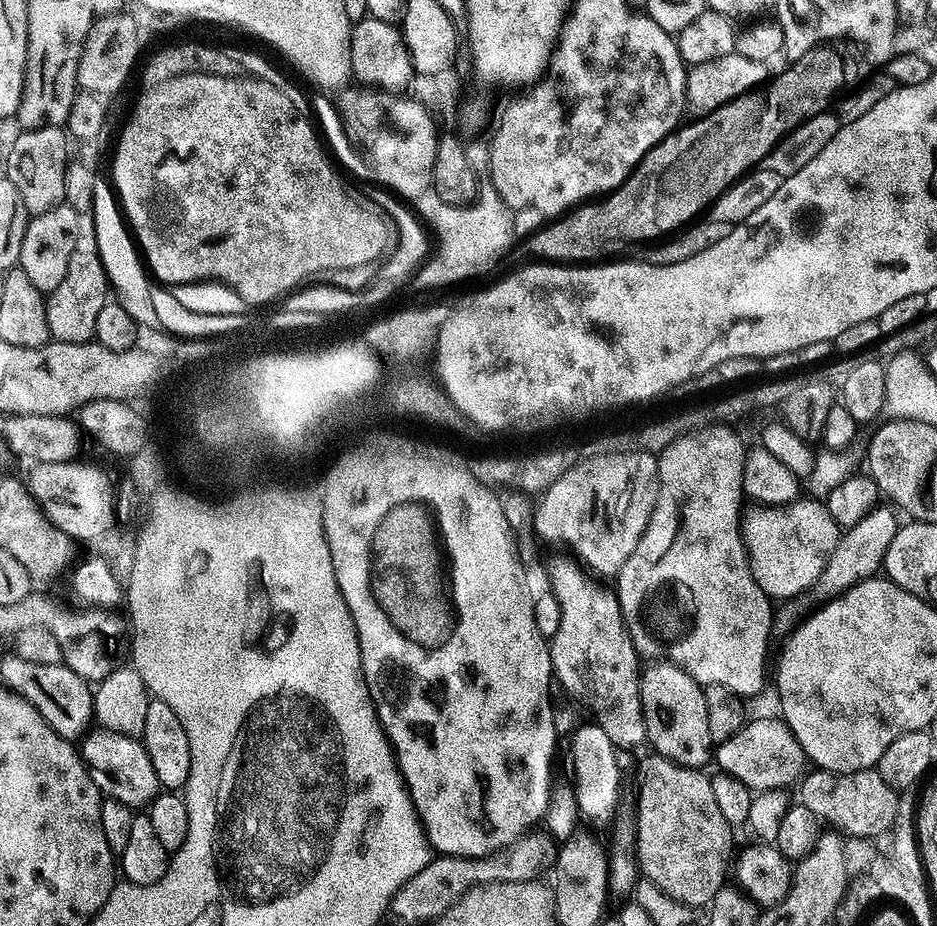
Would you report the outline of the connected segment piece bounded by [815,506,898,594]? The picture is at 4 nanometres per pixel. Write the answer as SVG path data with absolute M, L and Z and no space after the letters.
M880 507L869 508L861 520L854 522L854 526L845 528L839 533L826 570L822 570L820 581L816 583L815 591L817 593L839 594L847 588L861 584L864 580L873 579L881 571L884 554L890 546L890 542L894 540L898 519L896 520L897 513L891 507L888 507L889 509Z

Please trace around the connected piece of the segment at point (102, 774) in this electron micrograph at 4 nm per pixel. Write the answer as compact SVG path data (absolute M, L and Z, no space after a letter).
M96 726L83 733L79 744L78 756L88 769L89 778L101 793L104 792L105 797L126 802L134 810L143 809L156 799L161 791L158 774L154 774L154 766L150 766L150 758L137 737L118 734L110 728Z

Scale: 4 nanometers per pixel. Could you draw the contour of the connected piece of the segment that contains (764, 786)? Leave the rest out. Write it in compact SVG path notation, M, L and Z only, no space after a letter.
M764 716L761 720L750 721L749 724L748 721L741 723L735 732L723 737L719 741L721 744L714 748L715 767L727 776L738 778L738 782L751 788L753 793L775 788L787 789L788 784L795 785L805 771L806 757L802 746L783 719L775 719Z

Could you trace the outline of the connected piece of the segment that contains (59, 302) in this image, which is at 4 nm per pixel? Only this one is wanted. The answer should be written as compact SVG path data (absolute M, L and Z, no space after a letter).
M80 252L80 256L72 256L66 270L66 278L58 282L55 290L46 296L46 322L49 333L55 339L65 340L71 344L88 344L96 335L96 315L103 306L110 285L104 272L100 256L92 256L92 252Z

